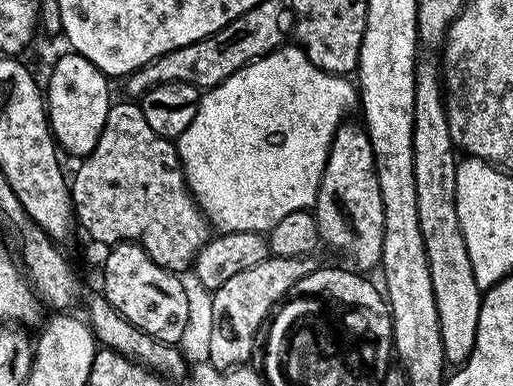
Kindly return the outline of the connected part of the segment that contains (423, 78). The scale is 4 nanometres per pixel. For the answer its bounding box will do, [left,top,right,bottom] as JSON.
[414,60,482,367]

